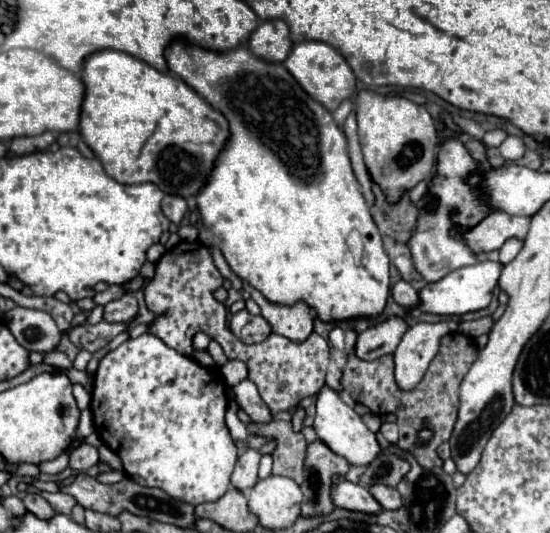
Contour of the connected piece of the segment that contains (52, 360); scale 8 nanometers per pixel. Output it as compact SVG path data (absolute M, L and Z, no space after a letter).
M58 350L45 354L43 363L48 363L49 365L61 369L69 369L73 367L73 363L69 357L65 353Z

